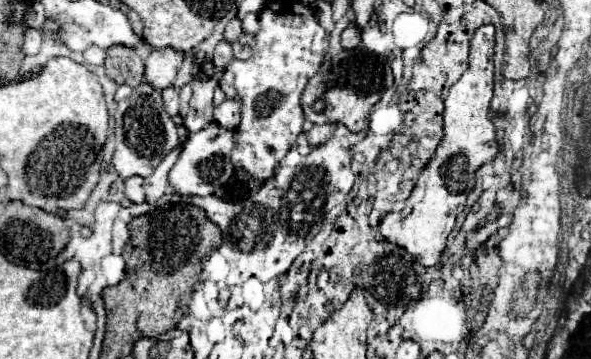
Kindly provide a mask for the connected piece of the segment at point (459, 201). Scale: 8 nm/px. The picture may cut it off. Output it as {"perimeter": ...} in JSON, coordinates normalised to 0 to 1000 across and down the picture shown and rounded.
{"perimeter":[[[810,75],[794,120],[794,187],[753,270],[750,387],[736,432],[712,471],[712,487],[685,560],[685,582],[655,593],[645,610],[645,655],[658,677],[682,688],[719,744],[743,733],[756,655],[770,632],[773,588],[787,577],[790,543],[800,532],[804,476],[817,454],[831,448],[844,421],[838,354],[827,337],[827,281],[834,270],[834,131],[838,75]]]}

